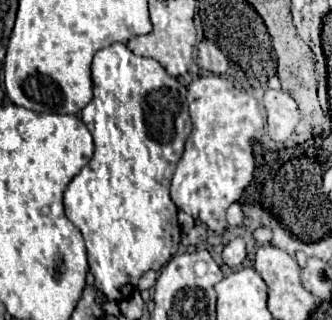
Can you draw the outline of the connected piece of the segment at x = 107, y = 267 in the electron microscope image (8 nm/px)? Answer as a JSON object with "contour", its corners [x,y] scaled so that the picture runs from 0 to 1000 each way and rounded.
{"contour":[[[373,134],[325,141],[283,172],[277,278],[283,303],[247,341],[241,372],[283,428],[283,491],[193,597],[193,647],[199,678],[253,734],[289,897],[325,934],[361,947],[398,922],[428,853],[452,841],[482,847],[536,784],[542,709],[530,641],[512,622],[512,566],[554,441],[572,422],[572,366],[560,341],[560,272],[512,241],[476,191],[404,172]]]}

